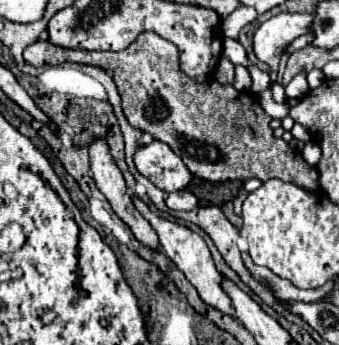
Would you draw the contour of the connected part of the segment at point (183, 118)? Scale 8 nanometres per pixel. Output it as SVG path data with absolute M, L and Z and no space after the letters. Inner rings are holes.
M145 31L141 33L127 49L123 51L83 51L83 49L65 49L57 47L49 41L37 41L29 45L23 53L25 61L33 67L43 65L61 65L67 61L95 65L105 71L109 71L117 83L117 89L121 93L123 111L129 119L129 123L149 135L153 135L157 141L167 143L189 167L189 171L201 179L207 181L247 181L251 177L257 177L261 181L267 179L281 179L295 183L297 187L305 191L319 191L317 181L317 169L307 165L301 157L301 153L293 147L289 147L283 139L277 139L269 131L269 115L259 105L259 95L253 91L237 91L233 85L223 85L217 79L209 79L205 83L195 83L179 69L179 55L177 47L165 39L161 39L157 33Z

